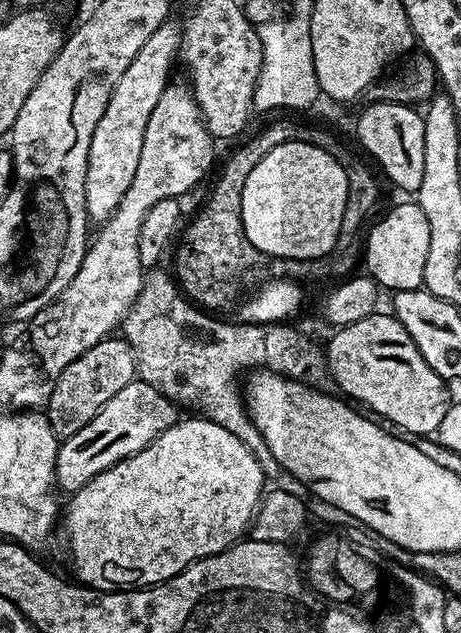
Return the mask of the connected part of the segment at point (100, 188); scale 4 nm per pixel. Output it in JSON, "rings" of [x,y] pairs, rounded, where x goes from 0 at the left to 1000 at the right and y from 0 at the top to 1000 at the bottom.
{"rings":[[[380,30],[358,32],[354,41],[325,54],[325,62],[291,85],[291,98],[273,104],[273,117],[256,123],[256,136],[247,136],[247,148],[239,148],[239,161],[230,161],[230,174],[221,174],[221,186],[213,199],[204,199],[204,218],[195,218],[195,243],[187,256],[187,332],[191,346],[202,355],[217,357],[236,348],[256,332],[256,319],[265,319],[273,300],[282,300],[282,288],[291,288],[291,275],[299,270],[299,250],[308,250],[308,218],[317,218],[317,193],[325,193],[325,179],[343,167],[343,155],[369,131],[364,120],[373,114],[390,81],[390,46]]]}

